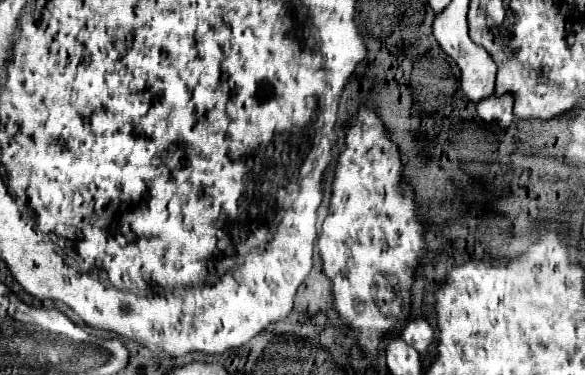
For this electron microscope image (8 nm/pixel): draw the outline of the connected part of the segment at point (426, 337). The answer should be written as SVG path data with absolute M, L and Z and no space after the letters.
M415 319L401 331L401 339L407 345L415 347L421 355L427 355L431 343L433 343L433 337L435 337L435 331L425 319Z

